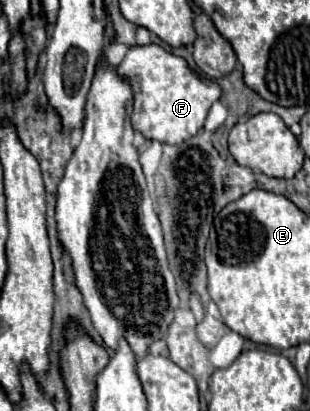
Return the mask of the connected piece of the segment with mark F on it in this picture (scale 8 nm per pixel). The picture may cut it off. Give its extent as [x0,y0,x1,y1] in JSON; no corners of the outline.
[117,44,221,144]

